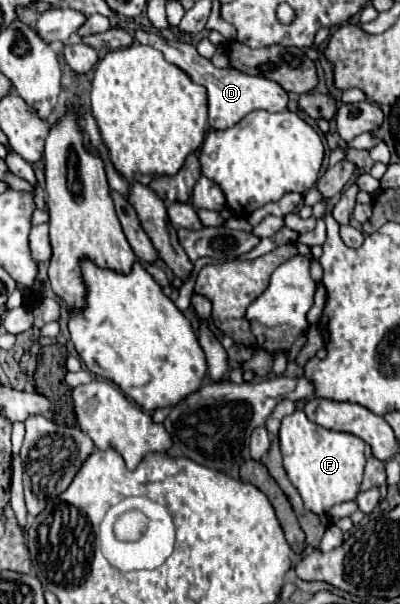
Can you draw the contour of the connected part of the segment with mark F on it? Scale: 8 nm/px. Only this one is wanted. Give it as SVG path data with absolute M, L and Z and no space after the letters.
M296 409L292 415L282 419L280 425L280 451L284 457L284 469L298 489L304 505L312 513L328 513L330 507L356 499L364 475L366 443L350 433L338 433L324 429L304 415L304 411Z

